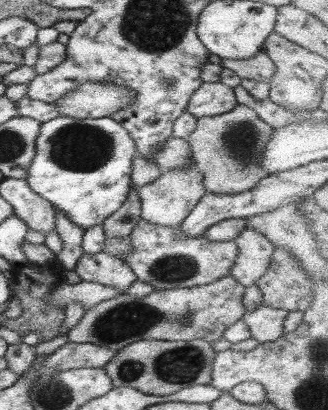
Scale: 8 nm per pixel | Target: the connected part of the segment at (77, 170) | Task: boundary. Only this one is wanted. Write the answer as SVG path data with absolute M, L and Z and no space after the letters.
M58 116L50 121L44 122L40 126L40 131L35 141L35 154L31 159L30 167L27 167L27 178L25 180L28 182L29 188L32 191L47 199L53 207L57 207L62 213L65 213L72 223L75 223L76 226L80 226L82 230L86 231L99 223L103 223L109 215L112 215L124 203L132 187L131 163L132 158L136 155L138 153L134 140L131 139L128 131L110 116L98 119L74 119L66 116Z

